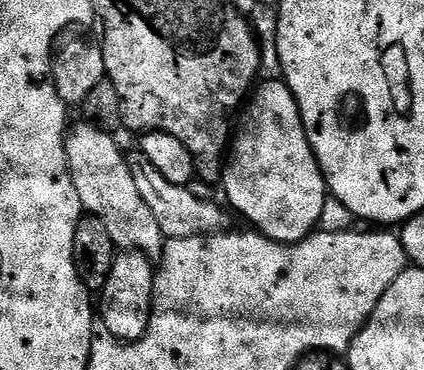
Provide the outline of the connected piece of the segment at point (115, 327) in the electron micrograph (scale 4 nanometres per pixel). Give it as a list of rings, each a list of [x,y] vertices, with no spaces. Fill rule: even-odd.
[[[123,251],[116,256],[113,267],[109,271],[109,279],[105,279],[103,292],[97,297],[97,317],[118,341],[139,341],[149,327],[151,318],[151,300],[154,299],[153,287],[155,286],[156,266],[152,258],[138,251]]]

